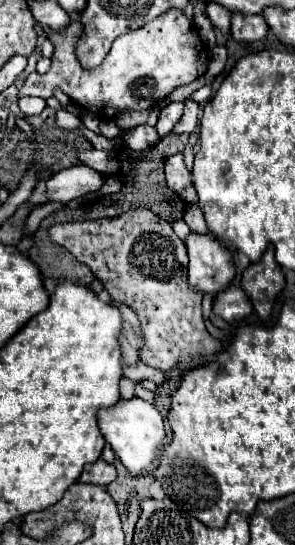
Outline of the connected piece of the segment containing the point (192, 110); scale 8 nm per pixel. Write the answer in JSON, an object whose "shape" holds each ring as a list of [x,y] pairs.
{"shape":[[[186,100],[184,102],[186,104],[186,108],[184,108],[184,116],[180,118],[180,122],[174,126],[174,134],[184,134],[184,132],[192,132],[194,128],[196,128],[196,124],[198,124],[198,104],[194,102],[194,100]]]}

